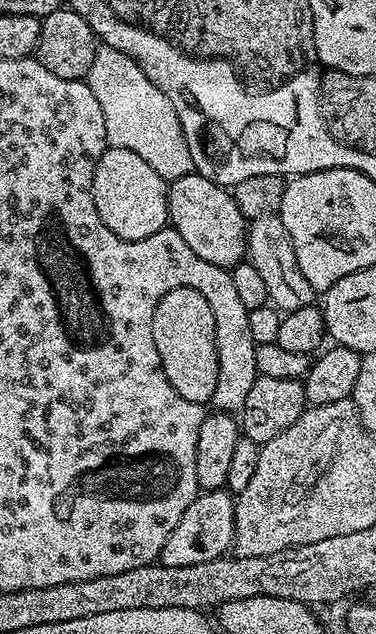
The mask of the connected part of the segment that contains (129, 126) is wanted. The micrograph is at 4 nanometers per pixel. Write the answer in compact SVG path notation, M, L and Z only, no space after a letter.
M106 45L96 46L93 59L93 69L89 69L86 80L89 89L93 89L93 97L101 105L101 113L105 113L105 133L108 144L117 149L129 149L137 153L137 157L143 158L161 178L168 181L180 179L192 174L191 158L189 157L189 145L183 136L181 121L177 117L177 109L173 109L173 101L145 77L143 70L125 53Z

